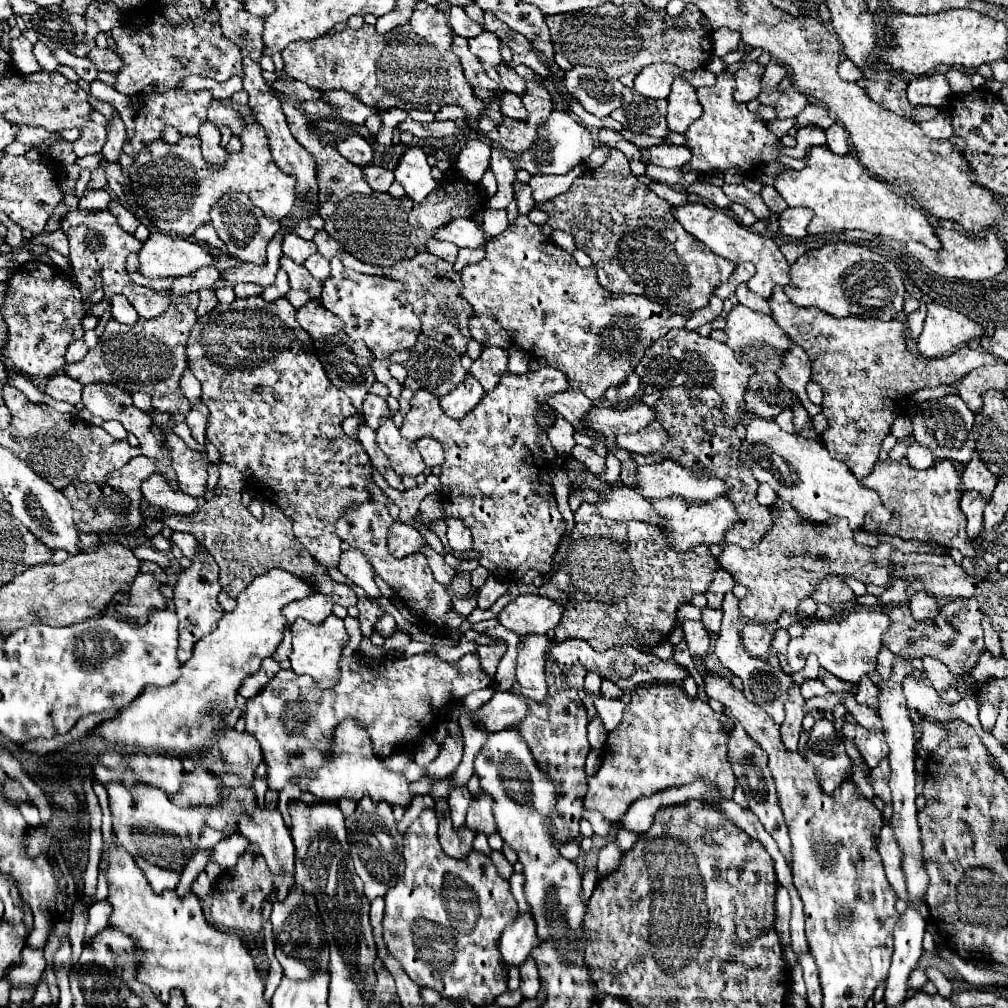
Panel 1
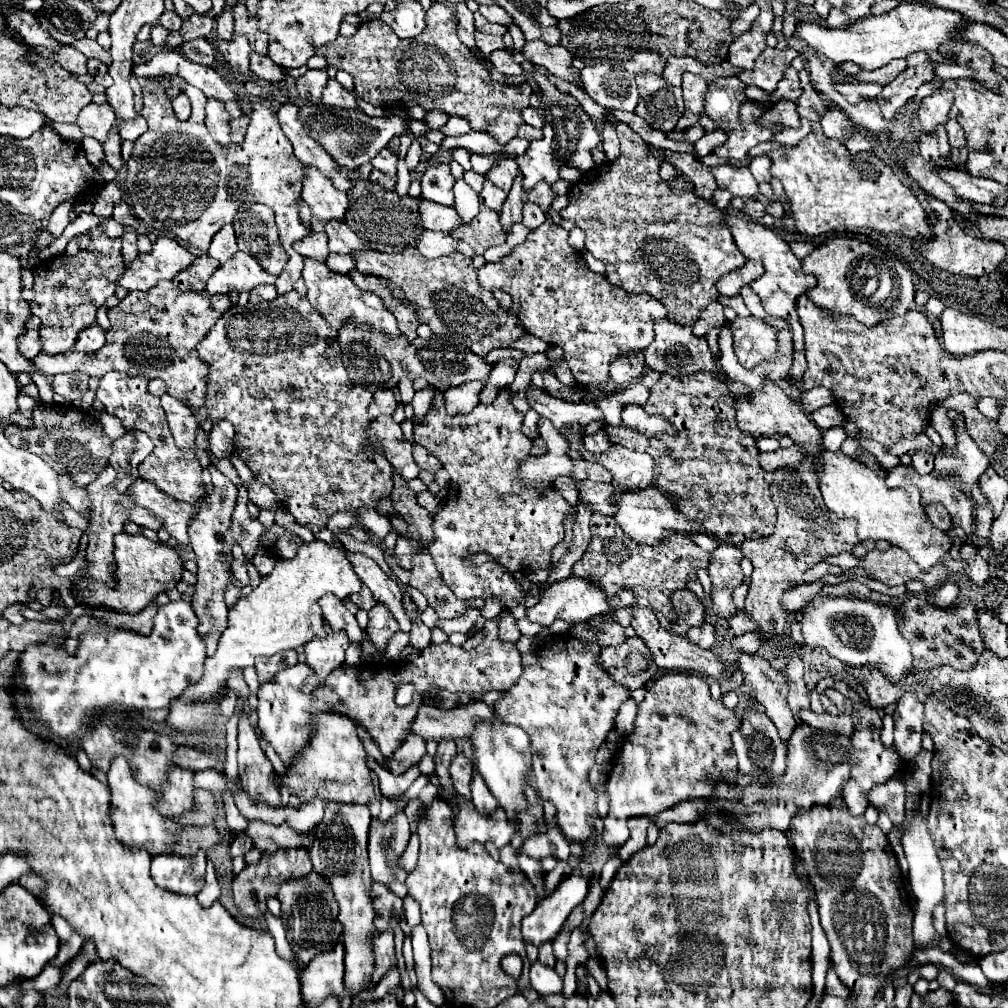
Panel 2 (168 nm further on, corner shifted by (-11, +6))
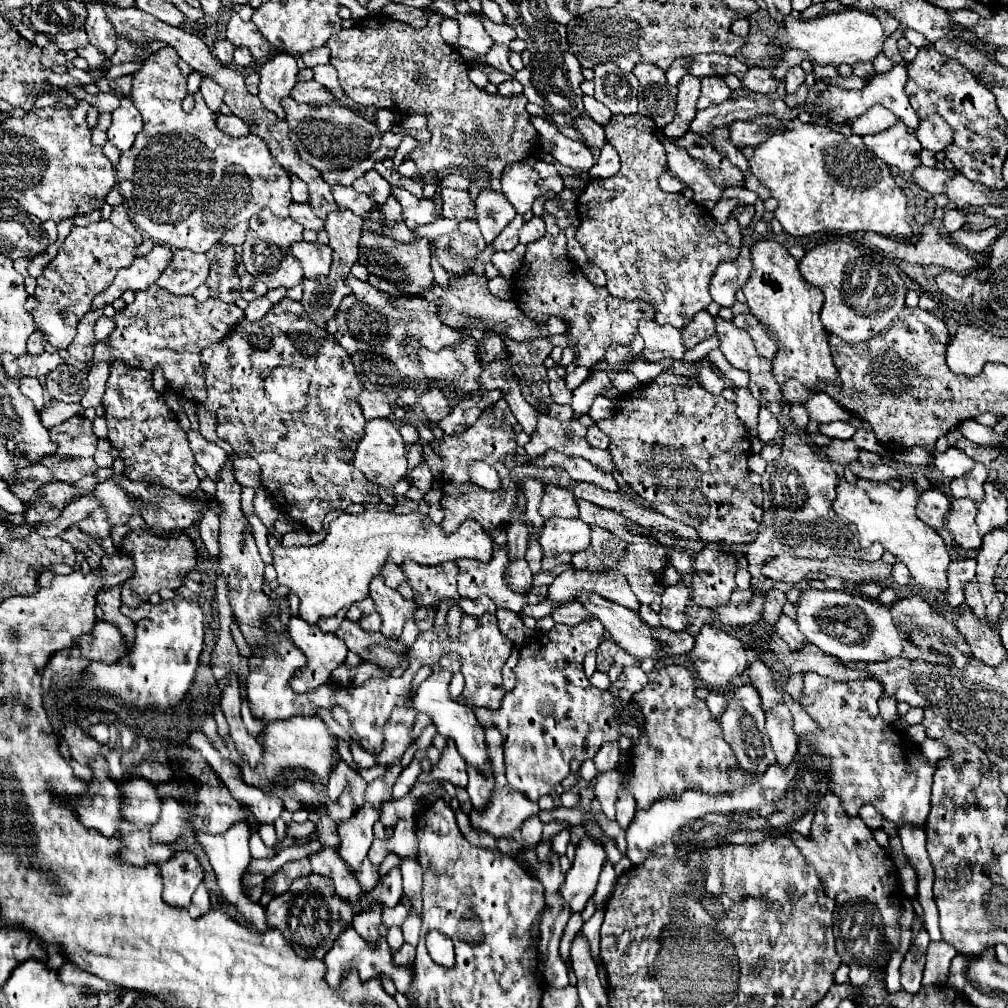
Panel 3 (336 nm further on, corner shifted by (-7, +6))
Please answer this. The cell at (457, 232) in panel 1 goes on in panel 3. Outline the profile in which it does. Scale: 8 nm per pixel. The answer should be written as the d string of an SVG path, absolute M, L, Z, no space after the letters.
M392 188L392 196L402 204L402 218L410 230L420 224L430 224L436 220L434 200L430 198L416 198L404 188Z

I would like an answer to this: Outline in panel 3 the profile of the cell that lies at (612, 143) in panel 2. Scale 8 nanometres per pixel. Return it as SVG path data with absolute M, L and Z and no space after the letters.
M606 144L602 150L600 150L600 156L598 156L598 162L590 168L590 176L592 178L608 178L608 176L614 176L616 172L620 170L620 160L618 160L618 152L612 144Z

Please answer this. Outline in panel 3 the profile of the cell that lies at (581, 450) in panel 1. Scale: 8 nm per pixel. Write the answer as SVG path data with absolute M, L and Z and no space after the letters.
M592 424L590 428L588 428L588 434L586 434L586 440L588 440L588 444L592 444L592 448L608 448L608 444L610 444L610 438L596 426L596 424Z

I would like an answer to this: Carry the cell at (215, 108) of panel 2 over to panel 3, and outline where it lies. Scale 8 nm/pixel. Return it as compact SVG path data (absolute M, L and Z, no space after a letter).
M204 76L204 78L202 78L202 84L200 84L200 92L202 92L204 102L208 104L208 108L210 108L212 112L218 112L218 108L220 108L220 104L222 104L222 96L224 96L220 84L216 84L214 80L208 80L208 78Z

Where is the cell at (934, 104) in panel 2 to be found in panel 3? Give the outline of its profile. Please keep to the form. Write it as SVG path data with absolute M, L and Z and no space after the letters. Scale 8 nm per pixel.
M930 116L928 120L920 122L920 128L916 130L916 138L920 140L924 150L938 154L952 142L952 132L948 130L948 124L940 116Z

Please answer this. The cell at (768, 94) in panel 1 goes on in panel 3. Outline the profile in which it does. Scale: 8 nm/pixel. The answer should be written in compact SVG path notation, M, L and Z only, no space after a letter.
M760 114L748 120L736 120L732 122L730 128L730 142L736 148L746 148L746 146L758 146L764 140L768 140L768 128L782 128L782 124L772 116L772 114Z

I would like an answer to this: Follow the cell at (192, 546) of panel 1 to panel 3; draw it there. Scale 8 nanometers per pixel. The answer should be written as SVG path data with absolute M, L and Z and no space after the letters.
M112 480L100 482L92 494L102 502L102 506L108 514L110 526L126 524L128 518L136 512L136 506L144 506L144 502L128 500L126 492L118 484L114 484Z

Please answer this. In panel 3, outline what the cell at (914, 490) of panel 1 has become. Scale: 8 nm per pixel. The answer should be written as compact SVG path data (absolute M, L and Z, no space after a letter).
M976 580L968 582L964 592L966 592L966 604L972 608L976 620L986 620L986 606L984 606L984 600L982 600L982 596L980 596L980 592L978 592Z

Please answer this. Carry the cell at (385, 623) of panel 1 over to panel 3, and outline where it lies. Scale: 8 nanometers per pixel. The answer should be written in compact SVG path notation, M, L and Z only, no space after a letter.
M378 614L362 616L360 626L362 626L366 632L378 632L378 630L380 630L380 626L382 626L382 620L380 620L380 616L378 616Z

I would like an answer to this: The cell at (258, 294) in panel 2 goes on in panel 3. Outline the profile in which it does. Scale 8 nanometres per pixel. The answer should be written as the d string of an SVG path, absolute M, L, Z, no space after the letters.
M266 296L264 298L256 298L246 308L246 320L250 320L250 322L260 320L260 318L264 318L270 312L270 308L272 308L272 302Z

